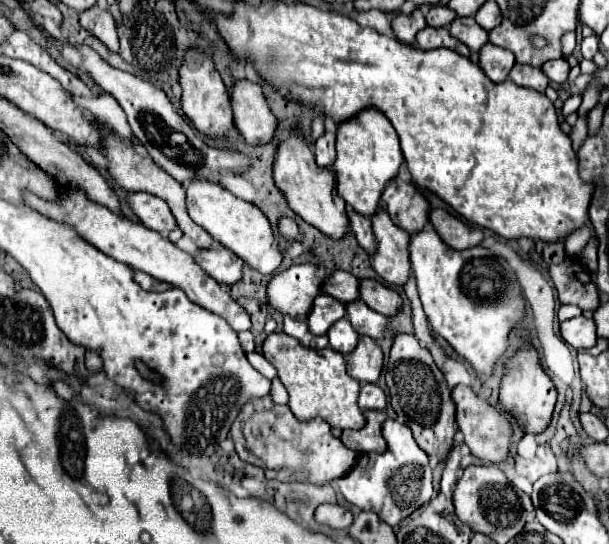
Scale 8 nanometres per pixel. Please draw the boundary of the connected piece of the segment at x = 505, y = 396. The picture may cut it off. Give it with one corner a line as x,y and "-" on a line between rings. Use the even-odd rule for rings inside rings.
523,346
517,356
507,364
505,376
501,380
501,392
499,392
499,402
505,412
509,412
519,428
527,434
541,434
547,430
553,414
553,406
557,400
557,390
551,382
551,378
545,374
545,370
539,364
539,356
533,346

